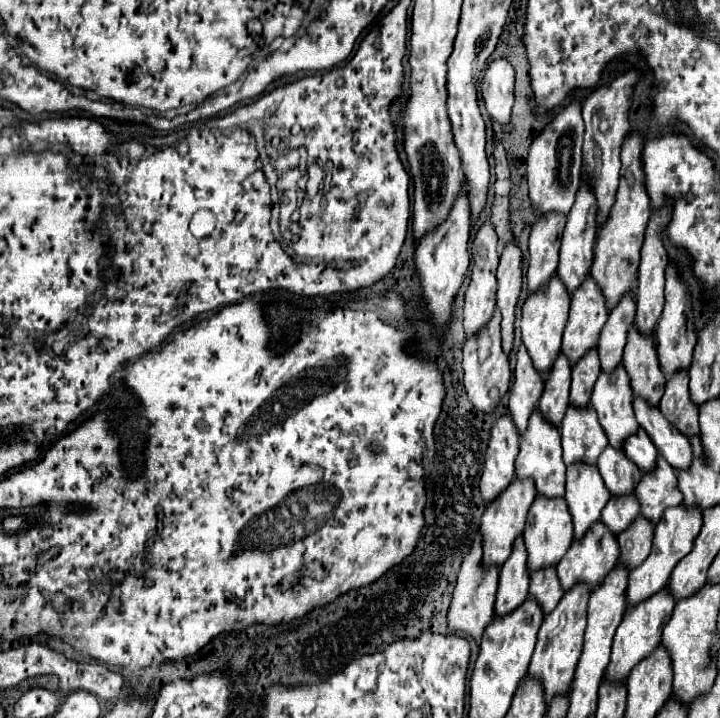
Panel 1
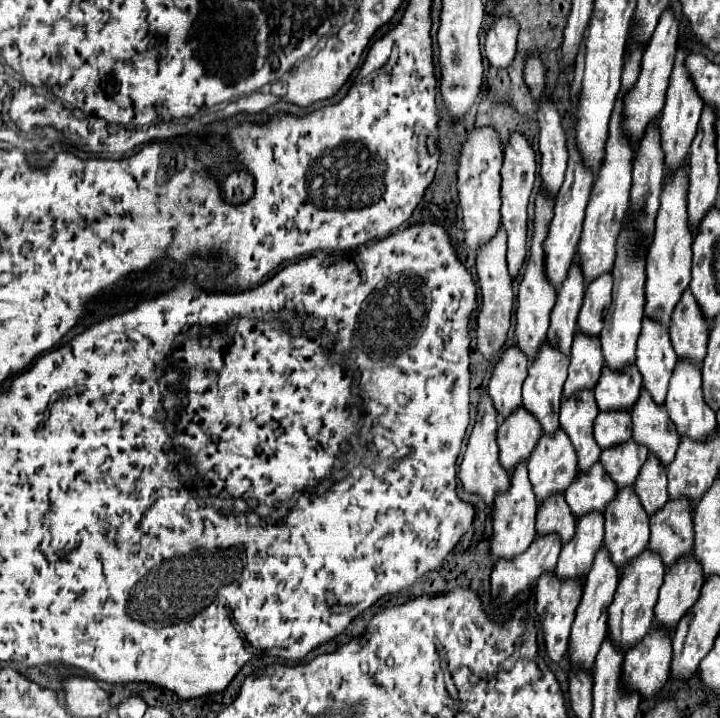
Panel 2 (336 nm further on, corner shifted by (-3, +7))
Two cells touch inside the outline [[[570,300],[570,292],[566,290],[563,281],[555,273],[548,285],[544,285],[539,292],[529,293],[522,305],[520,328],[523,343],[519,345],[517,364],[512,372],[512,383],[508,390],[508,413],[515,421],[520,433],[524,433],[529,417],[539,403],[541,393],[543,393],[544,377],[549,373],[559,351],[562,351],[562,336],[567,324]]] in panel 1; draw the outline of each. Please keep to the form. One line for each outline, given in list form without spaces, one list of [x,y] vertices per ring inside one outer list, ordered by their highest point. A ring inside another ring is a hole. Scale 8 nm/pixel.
[[[557,273],[553,274],[548,285],[544,285],[539,292],[529,293],[527,300],[522,305],[521,312],[521,335],[522,342],[526,347],[535,369],[541,375],[546,376],[553,365],[553,361],[562,351],[562,336],[570,309],[570,292],[566,290],[561,278]]]
[[[523,343],[519,345],[516,362],[512,372],[512,383],[508,390],[508,413],[515,421],[518,431],[524,433],[529,417],[543,393],[545,376],[535,369]]]

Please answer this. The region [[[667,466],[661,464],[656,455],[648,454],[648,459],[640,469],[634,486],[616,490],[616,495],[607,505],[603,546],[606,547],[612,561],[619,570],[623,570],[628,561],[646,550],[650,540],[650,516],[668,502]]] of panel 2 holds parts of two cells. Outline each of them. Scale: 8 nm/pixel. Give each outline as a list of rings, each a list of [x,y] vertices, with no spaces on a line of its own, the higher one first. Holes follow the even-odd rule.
[[[648,454],[648,459],[640,469],[634,489],[648,516],[654,515],[668,502],[667,466],[661,464],[656,455]]]
[[[626,486],[616,490],[616,495],[607,505],[603,515],[605,517],[605,534],[603,546],[606,547],[612,561],[619,570],[623,570],[628,561],[646,550],[650,540],[650,516],[644,510],[634,486]]]

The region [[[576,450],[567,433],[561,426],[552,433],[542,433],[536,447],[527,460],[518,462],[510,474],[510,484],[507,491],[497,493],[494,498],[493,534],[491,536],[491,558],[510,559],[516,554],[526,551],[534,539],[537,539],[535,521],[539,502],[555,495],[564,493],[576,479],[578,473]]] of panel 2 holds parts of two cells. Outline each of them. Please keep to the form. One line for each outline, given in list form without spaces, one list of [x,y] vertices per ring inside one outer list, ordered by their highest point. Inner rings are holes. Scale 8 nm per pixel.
[[[558,426],[558,429],[552,433],[542,433],[536,447],[530,456],[527,456],[527,470],[539,502],[544,501],[550,495],[563,494],[576,479],[579,471],[576,450],[561,426]]]
[[[527,460],[518,462],[510,474],[510,484],[507,491],[497,493],[494,498],[493,534],[491,536],[491,558],[510,559],[516,554],[526,551],[534,539],[537,539],[535,521],[539,509],[539,501],[533,490],[533,485],[527,470]]]

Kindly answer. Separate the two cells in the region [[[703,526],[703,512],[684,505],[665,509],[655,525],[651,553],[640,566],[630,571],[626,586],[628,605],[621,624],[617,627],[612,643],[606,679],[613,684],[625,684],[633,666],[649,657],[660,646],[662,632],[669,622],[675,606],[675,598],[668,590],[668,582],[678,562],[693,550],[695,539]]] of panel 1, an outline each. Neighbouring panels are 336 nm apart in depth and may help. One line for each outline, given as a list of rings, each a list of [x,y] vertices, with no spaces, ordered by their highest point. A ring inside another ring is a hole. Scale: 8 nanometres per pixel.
[[[684,505],[665,509],[655,525],[651,553],[640,566],[630,571],[626,586],[626,605],[638,605],[668,585],[669,578],[678,562],[693,550],[695,539],[703,526],[703,512]]]
[[[668,585],[658,590],[652,597],[638,605],[628,605],[621,624],[617,627],[612,643],[610,662],[606,669],[606,679],[613,684],[625,684],[633,666],[649,657],[660,646],[662,632],[669,622],[675,606],[675,598],[668,590]]]

